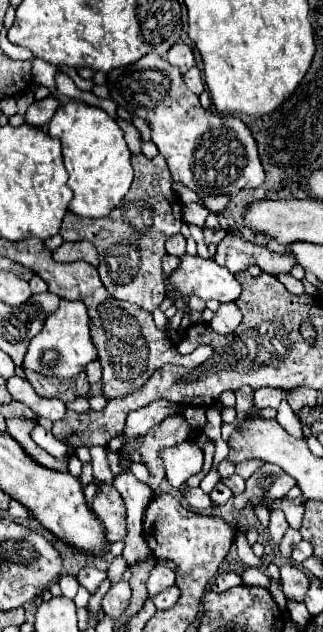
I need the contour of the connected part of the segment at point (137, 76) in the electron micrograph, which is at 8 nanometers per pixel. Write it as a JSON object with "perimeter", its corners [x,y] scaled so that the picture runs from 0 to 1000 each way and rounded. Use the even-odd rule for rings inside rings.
{"perimeter":[[[455,84],[449,90],[437,90],[430,97],[393,106],[344,109],[331,116],[331,141],[344,157],[362,163],[362,169],[399,176],[412,185],[461,188],[467,223],[511,248],[536,286],[567,290],[610,309],[728,309],[746,299],[783,299],[820,286],[789,220],[777,207],[759,201],[759,195],[740,188],[740,182],[684,182],[672,176],[628,172],[616,153],[573,138],[560,112],[523,103],[486,84]]]}

